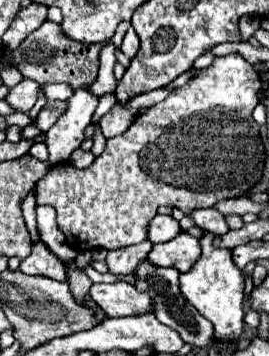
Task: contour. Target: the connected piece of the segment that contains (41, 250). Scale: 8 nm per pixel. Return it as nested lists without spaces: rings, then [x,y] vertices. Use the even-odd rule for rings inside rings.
[[[40,240],[32,244],[32,252],[28,254],[28,258],[20,262],[20,270],[24,274],[40,274],[52,280],[62,280],[62,282],[68,280],[64,264]]]

